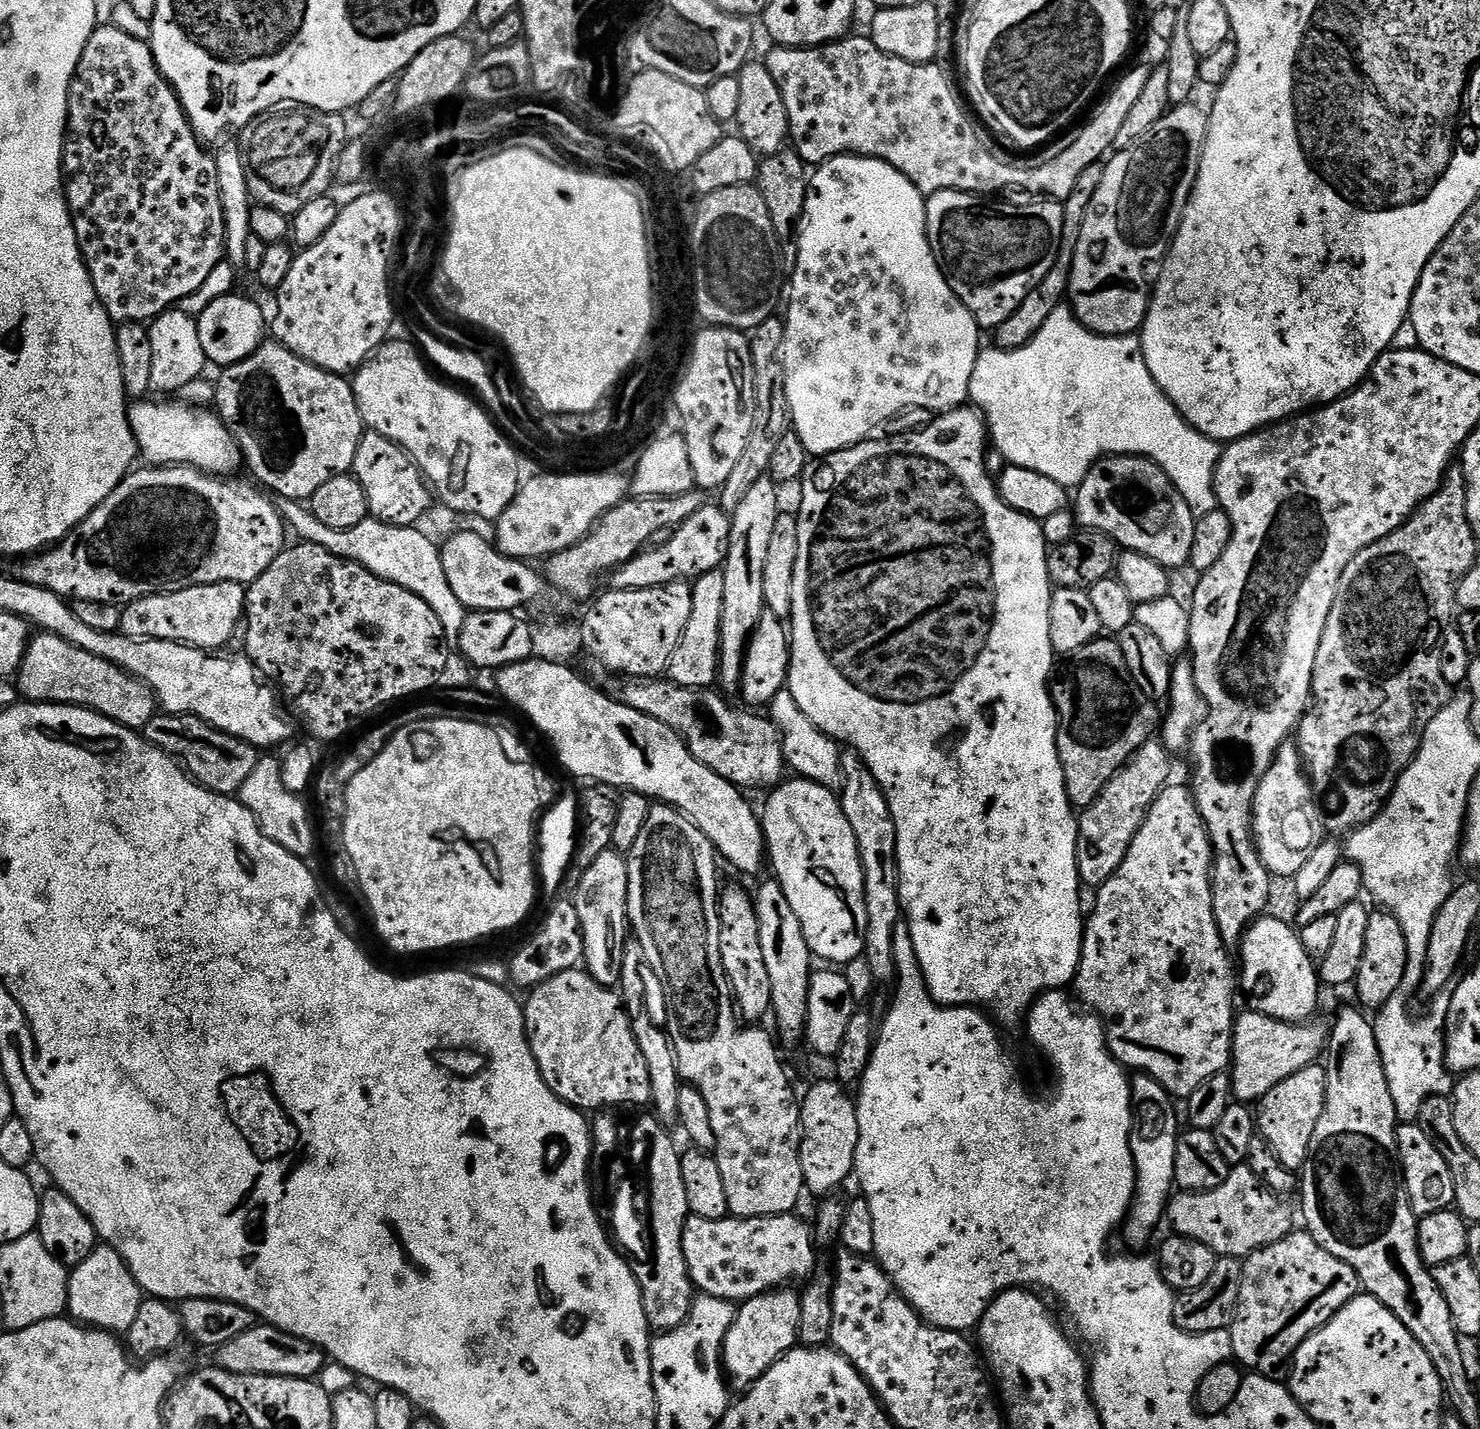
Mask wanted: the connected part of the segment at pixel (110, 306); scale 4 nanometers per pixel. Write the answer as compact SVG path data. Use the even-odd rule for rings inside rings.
M111 22L105 23L106 26L97 26L97 28L90 34L90 42L86 42L86 46L82 50L82 58L76 67L74 78L70 82L70 90L68 91L68 128L64 131L64 197L68 199L68 209L72 215L72 225L74 226L74 234L78 238L78 246L82 258L88 267L88 273L92 279L94 290L98 294L98 298L102 302L102 306L106 310L106 314L117 325L122 324L144 324L161 316L162 313L169 311L173 306L179 305L182 298L186 298L190 294L194 294L194 290L198 290L198 286L202 286L202 282L206 282L207 276L214 270L214 266L218 266L225 259L226 253L224 251L224 234L226 226L224 222L224 215L222 214L222 190L219 189L218 184L218 170L216 169L216 158L211 151L207 152L205 145L202 143L199 136L197 136L192 124L188 121L188 115L184 113L182 102L176 96L176 92L168 84L167 78L161 74L156 65L156 59L152 53L152 45L148 40L139 40L137 37L132 37L125 30L116 28Z

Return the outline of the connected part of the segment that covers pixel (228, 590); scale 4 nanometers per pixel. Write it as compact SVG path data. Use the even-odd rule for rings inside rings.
M218 582L217 584L203 584L202 586L194 586L186 590L178 590L177 592L167 592L166 594L154 594L146 598L138 598L132 604L123 605L120 613L120 632L125 636L134 638L135 640L169 640L175 644L188 644L191 648L203 648L205 650L220 650L223 644L228 644L232 640L232 635L237 635L238 629L241 627L244 619L244 593L245 585L235 584L234 582Z

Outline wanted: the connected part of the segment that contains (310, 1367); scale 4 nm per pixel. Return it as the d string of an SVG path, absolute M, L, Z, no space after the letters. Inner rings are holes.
M263 1322L253 1323L252 1328L246 1330L246 1334L238 1334L238 1338L230 1338L230 1342L215 1349L214 1356L215 1367L230 1374L281 1376L295 1380L316 1380L326 1363L323 1348Z

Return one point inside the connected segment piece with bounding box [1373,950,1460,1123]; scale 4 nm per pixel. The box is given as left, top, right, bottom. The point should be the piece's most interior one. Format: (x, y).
(1412, 1048)

